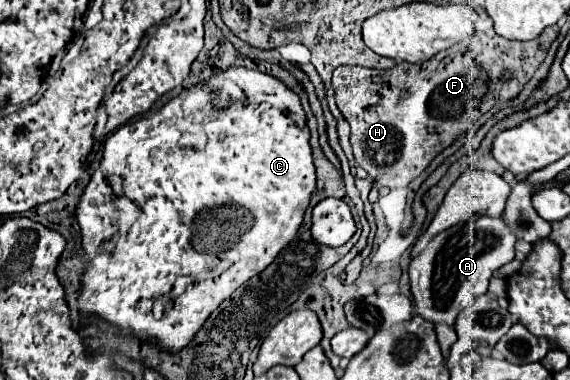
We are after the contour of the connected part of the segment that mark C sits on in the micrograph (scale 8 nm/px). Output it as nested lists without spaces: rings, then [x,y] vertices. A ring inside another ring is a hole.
[[[233,67],[213,75],[209,81],[173,97],[157,115],[119,127],[105,141],[101,165],[77,205],[77,221],[89,263],[83,275],[79,311],[107,319],[123,333],[131,331],[139,335],[139,339],[159,339],[165,349],[179,351],[189,343],[191,335],[199,331],[199,325],[203,325],[209,313],[251,275],[261,273],[265,265],[289,245],[303,221],[303,211],[309,205],[313,189],[315,167],[307,119],[299,97],[279,79],[261,71]],[[109,175],[121,175],[125,179],[125,195],[137,201],[143,211],[127,235],[117,235],[117,195],[107,179]],[[219,251],[225,251],[225,257],[233,263],[219,277],[189,285],[183,295],[165,305],[163,317],[155,319],[151,313],[153,301],[167,295],[179,275],[197,275],[213,267]]]

